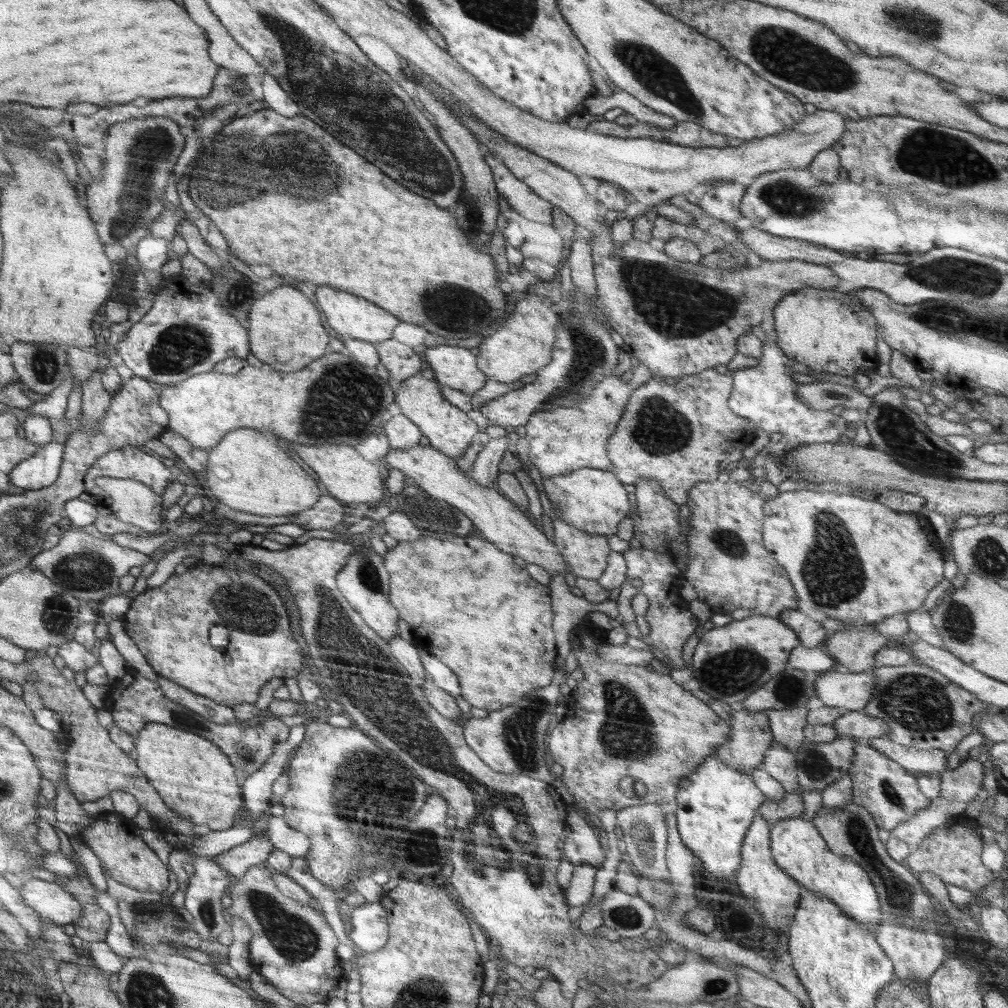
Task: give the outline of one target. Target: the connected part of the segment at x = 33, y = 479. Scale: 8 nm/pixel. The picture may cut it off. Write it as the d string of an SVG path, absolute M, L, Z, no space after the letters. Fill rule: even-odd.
M52 440L42 446L33 457L27 458L13 469L12 483L18 488L25 488L26 491L40 490L50 486L59 475L63 463L63 452L65 445Z

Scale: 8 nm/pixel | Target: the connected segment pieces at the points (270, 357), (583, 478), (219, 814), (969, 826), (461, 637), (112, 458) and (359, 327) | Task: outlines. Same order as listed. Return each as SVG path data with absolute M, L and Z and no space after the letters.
M292 286L276 288L252 304L247 318L250 346L253 356L263 364L281 372L302 370L311 362L325 356L328 334L320 322L316 306L300 290Z
M585 467L566 474L542 478L544 494L557 508L557 514L570 526L588 535L611 537L617 534L618 524L628 516L630 502L622 482L612 471Z
M151 722L140 734L134 736L134 746L138 768L145 772L146 779L156 787L166 808L194 826L207 830L228 830L234 824L234 818L242 808L242 796L240 786L236 784L234 766L228 762L228 755L220 747L202 738L200 733L192 734L186 730L174 729L174 725L166 726L159 722Z
M966 812L954 815L952 819L932 830L933 834L929 834L914 851L909 853L904 864L916 874L932 872L945 884L954 884L975 893L980 892L980 889L994 880L995 874L988 870L982 861L983 847L978 827L982 826L976 820L968 818Z
M468 534L464 537L452 539L434 539L432 537L421 537L412 542L398 542L394 548L389 549L384 559L384 565L389 571L390 585L390 602L397 607L405 620L414 628L412 643L419 646L430 654L434 654L440 660L454 671L460 683L461 696L476 708L484 708L487 711L497 711L504 709L505 706L512 705L521 700L526 693L534 689L547 687L553 680L552 670L554 661L557 658L557 646L555 645L555 634L552 632L552 610L550 610L550 590L546 585L532 580L526 570L514 564L512 555L506 554L500 547L494 546L486 540L482 540L480 535Z
M125 446L120 450L113 450L106 453L104 456L99 456L97 462L87 470L86 477L84 479L85 492L90 493L100 504L106 507L110 507L112 499L110 495L96 484L96 479L101 476L109 476L110 478L130 478L139 480L153 489L156 494L162 495L167 486L174 480L174 474L172 474L170 468L166 467L159 456L155 456L153 453L138 446Z
M330 286L316 288L314 298L316 298L315 302L318 302L318 306L321 306L322 313L326 316L327 325L337 336L352 337L374 344L374 342L390 339L400 322L396 315L392 315L376 303Z

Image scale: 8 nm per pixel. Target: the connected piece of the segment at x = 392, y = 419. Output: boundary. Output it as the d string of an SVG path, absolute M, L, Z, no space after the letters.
M402 413L386 416L383 431L390 449L412 448L419 444L419 440L423 435L422 431Z

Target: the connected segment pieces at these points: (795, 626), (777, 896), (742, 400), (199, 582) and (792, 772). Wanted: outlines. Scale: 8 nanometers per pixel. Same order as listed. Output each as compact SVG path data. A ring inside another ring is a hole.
M798 609L783 610L779 618L786 626L796 631L800 636L800 644L803 644L806 648L814 648L828 638L826 630L820 622L810 618Z
M760 811L754 814L752 824L746 831L741 848L742 862L736 872L736 881L742 896L750 900L757 913L763 916L763 922L768 928L786 928L793 923L797 914L799 901L802 900L802 887L786 875L771 855L771 827Z
M759 332L763 343L760 365L755 368L738 369L732 372L732 393L728 400L728 408L737 415L747 418L752 425L759 426L760 430L772 434L782 432L788 443L784 451L791 451L800 445L818 443L837 443L840 434L848 430L848 421L841 415L833 414L834 410L814 410L804 405L800 397L794 394L794 380L790 374L790 364L794 359L786 355L777 345L777 334Z
M199 561L186 573L172 575L164 584L137 595L130 603L130 610L124 614L123 625L126 634L135 642L137 649L144 655L146 662L156 674L202 694L218 704L233 707L236 704L254 704L260 688L270 678L295 676L302 668L302 650L292 638L288 613L280 596L272 590L264 579L250 573L249 569L237 564L234 570L227 571L218 564L206 564ZM226 622L234 626L230 630L230 644L226 648L212 648L208 644L210 626Z
M774 740L770 743L770 749L763 755L762 765L758 768L778 780L785 792L801 795L804 790L798 784L796 756Z

